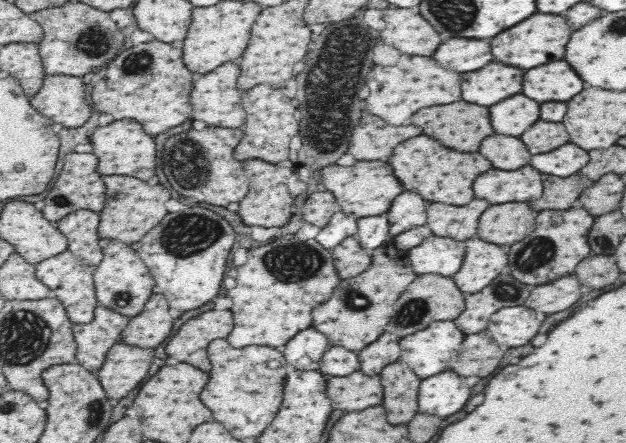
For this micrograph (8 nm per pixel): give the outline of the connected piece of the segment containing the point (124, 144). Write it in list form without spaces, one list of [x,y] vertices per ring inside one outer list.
[[[119,120],[113,122],[105,128],[97,128],[91,134],[91,144],[93,144],[93,154],[99,158],[99,174],[125,174],[125,176],[135,176],[139,180],[149,180],[155,176],[155,166],[157,166],[157,152],[155,152],[155,142],[149,134],[143,132],[139,122],[131,120]]]

